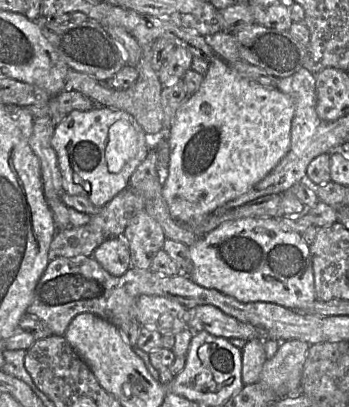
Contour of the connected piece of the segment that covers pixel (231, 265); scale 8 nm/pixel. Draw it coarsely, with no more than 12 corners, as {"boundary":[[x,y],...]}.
{"boundary":[[278,218],[223,222],[187,275],[241,303],[317,300],[310,247]]}

